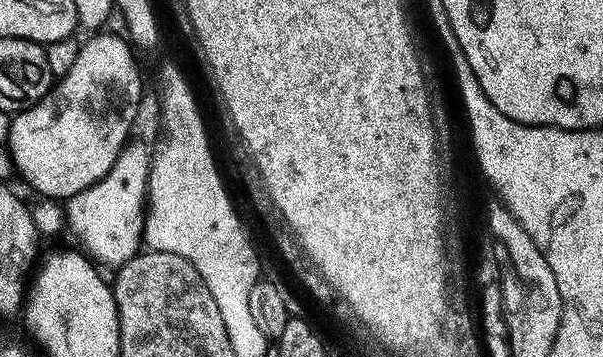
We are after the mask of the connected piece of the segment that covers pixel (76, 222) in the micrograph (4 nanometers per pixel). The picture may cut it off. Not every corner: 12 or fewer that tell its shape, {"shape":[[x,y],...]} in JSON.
{"shape":[[129,139],[106,177],[67,199],[101,265],[141,251],[151,147]]}

